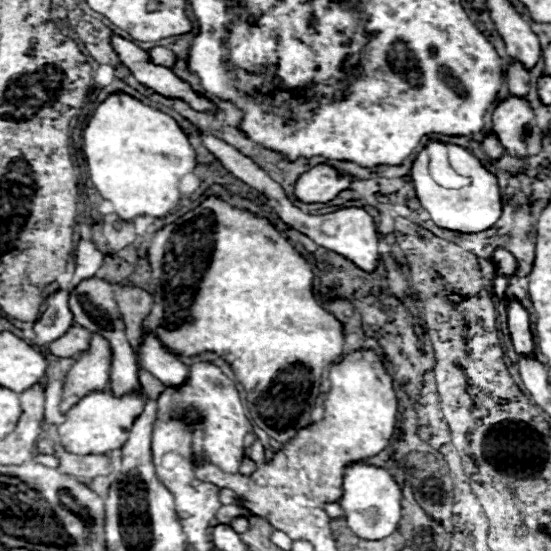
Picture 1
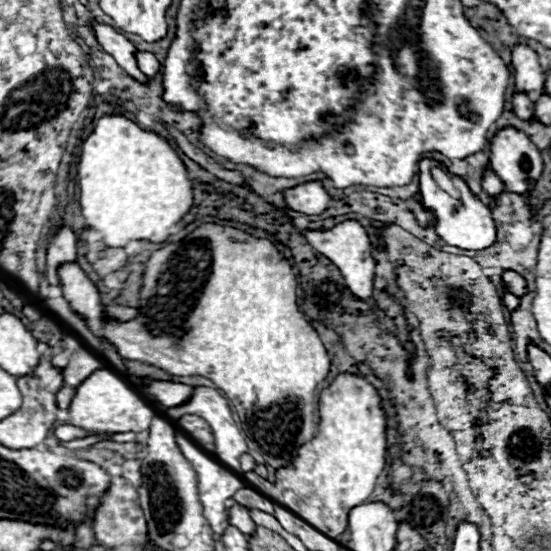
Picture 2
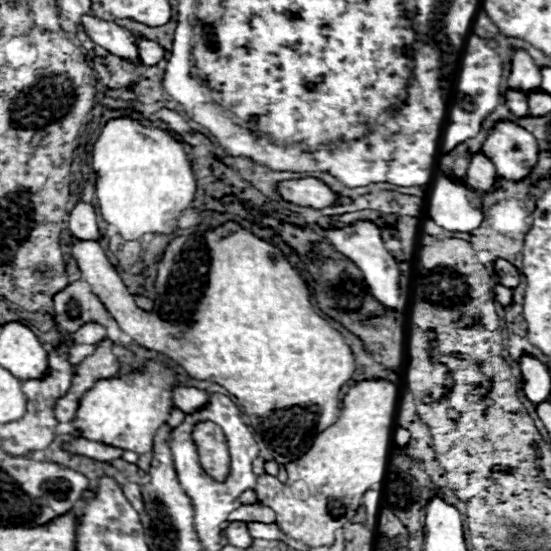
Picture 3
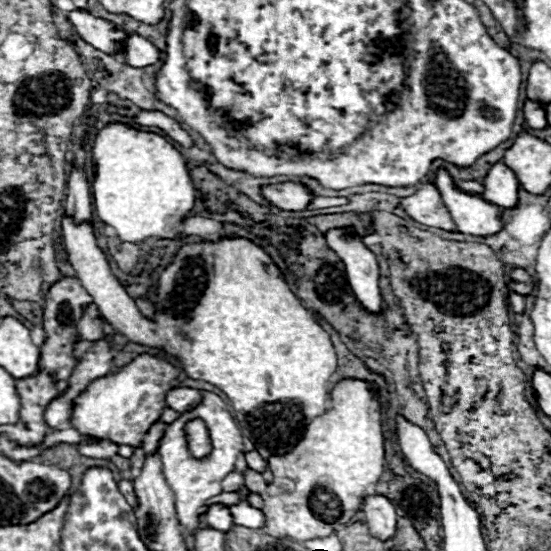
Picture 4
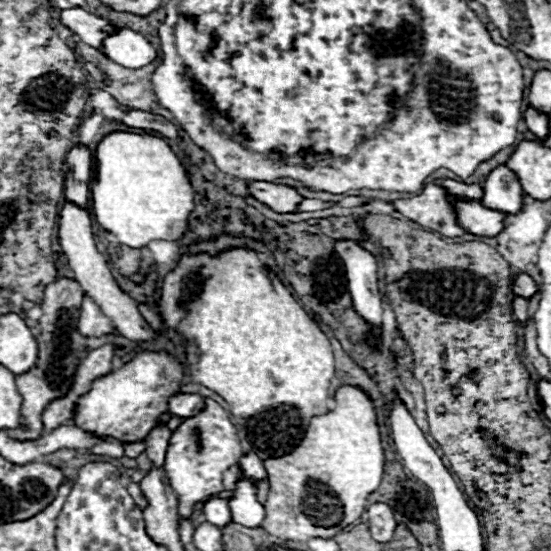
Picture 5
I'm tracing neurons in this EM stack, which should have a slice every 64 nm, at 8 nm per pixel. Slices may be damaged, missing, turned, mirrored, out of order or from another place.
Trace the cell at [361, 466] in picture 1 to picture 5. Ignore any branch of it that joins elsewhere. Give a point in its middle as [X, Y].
[382, 525]

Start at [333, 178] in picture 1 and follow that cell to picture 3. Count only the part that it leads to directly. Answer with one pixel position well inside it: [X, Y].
[304, 192]

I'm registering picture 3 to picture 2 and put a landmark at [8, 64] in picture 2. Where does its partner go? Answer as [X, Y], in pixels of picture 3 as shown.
[6, 70]

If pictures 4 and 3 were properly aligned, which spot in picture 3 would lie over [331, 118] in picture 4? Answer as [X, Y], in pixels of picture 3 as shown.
[343, 118]

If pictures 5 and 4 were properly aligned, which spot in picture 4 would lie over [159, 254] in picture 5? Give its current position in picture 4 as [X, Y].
[159, 254]

